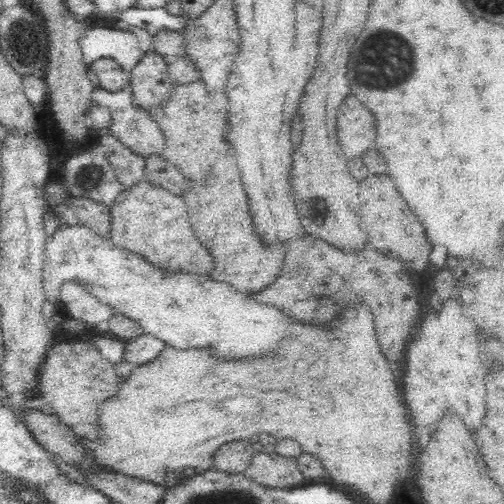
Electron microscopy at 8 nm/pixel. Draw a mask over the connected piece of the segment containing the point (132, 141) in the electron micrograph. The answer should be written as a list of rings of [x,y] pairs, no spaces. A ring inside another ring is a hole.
[[[130,105],[125,110],[114,110],[111,113],[112,124],[110,124],[111,128],[108,128],[110,130],[108,134],[116,137],[124,145],[130,147],[134,153],[138,153],[138,155],[146,158],[151,154],[160,155],[160,152],[164,150],[164,136],[162,136],[162,132],[160,132],[156,121],[150,116],[149,110],[146,111],[140,109],[140,107],[136,108],[134,105]]]

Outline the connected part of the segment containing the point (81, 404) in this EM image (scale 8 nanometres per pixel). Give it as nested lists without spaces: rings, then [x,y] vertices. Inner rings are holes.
[[[88,338],[53,344],[37,376],[37,400],[52,407],[53,415],[74,430],[76,436],[98,438],[98,410],[102,402],[118,392],[121,382],[114,365],[105,360]]]

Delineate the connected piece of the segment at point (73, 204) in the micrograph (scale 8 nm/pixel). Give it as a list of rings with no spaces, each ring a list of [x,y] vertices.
[[[71,197],[67,206],[74,211],[78,225],[94,230],[98,235],[107,237],[110,234],[110,207],[84,197]]]

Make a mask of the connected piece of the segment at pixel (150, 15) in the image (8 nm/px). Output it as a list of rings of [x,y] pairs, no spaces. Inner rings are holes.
[[[130,7],[128,10],[118,14],[119,20],[134,27],[147,30],[151,36],[155,36],[161,30],[172,29],[178,33],[185,34],[190,19],[186,16],[174,16],[164,7],[158,9],[142,9]]]

